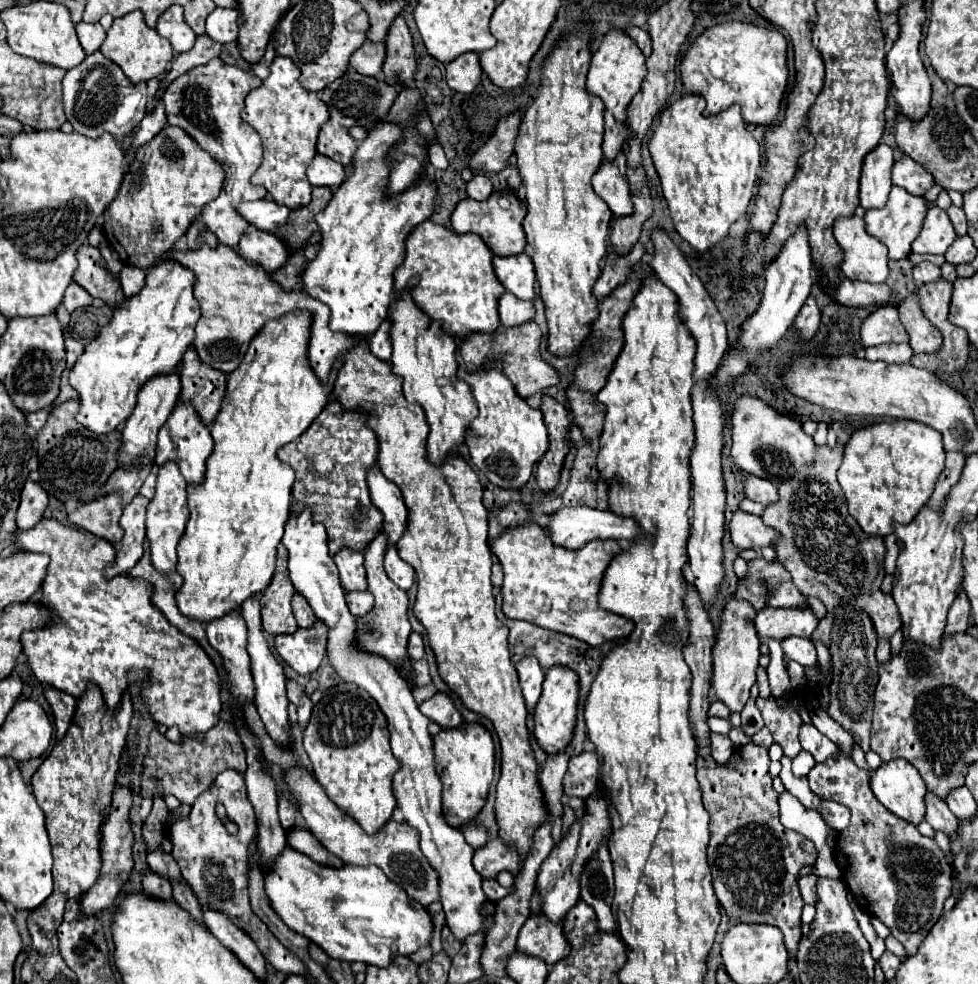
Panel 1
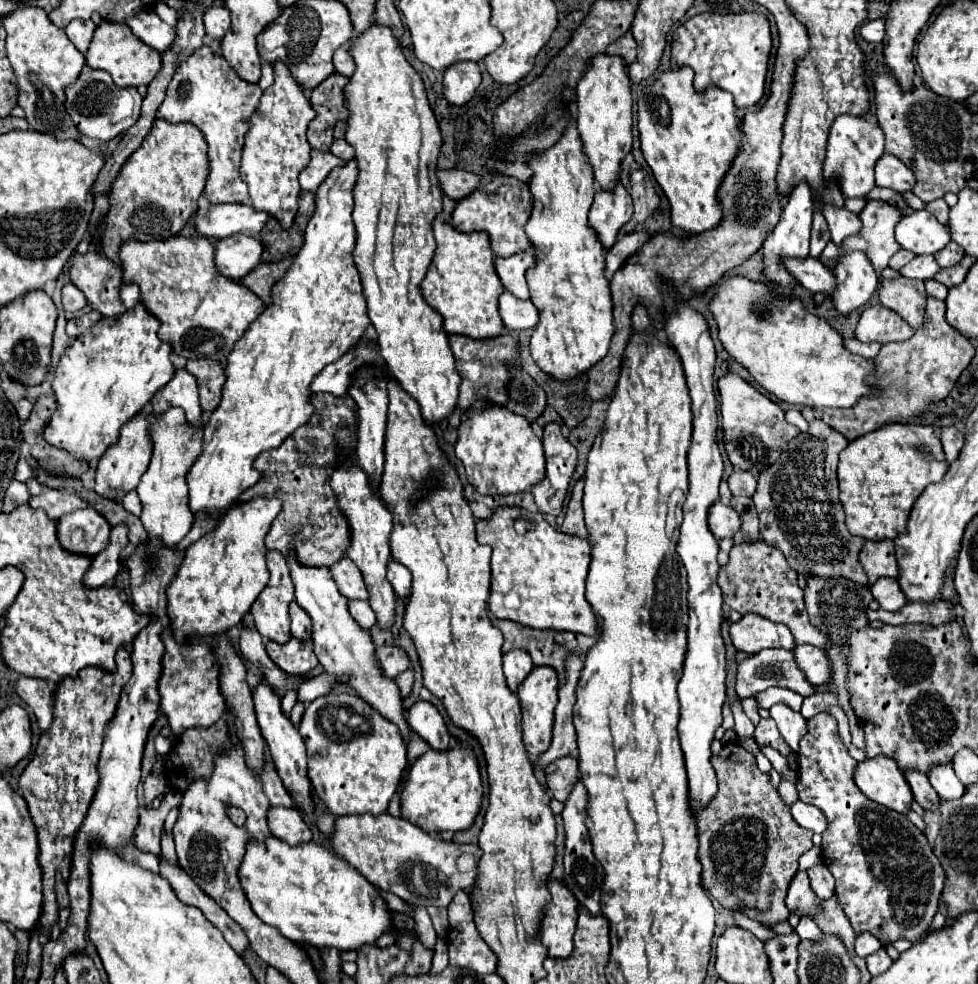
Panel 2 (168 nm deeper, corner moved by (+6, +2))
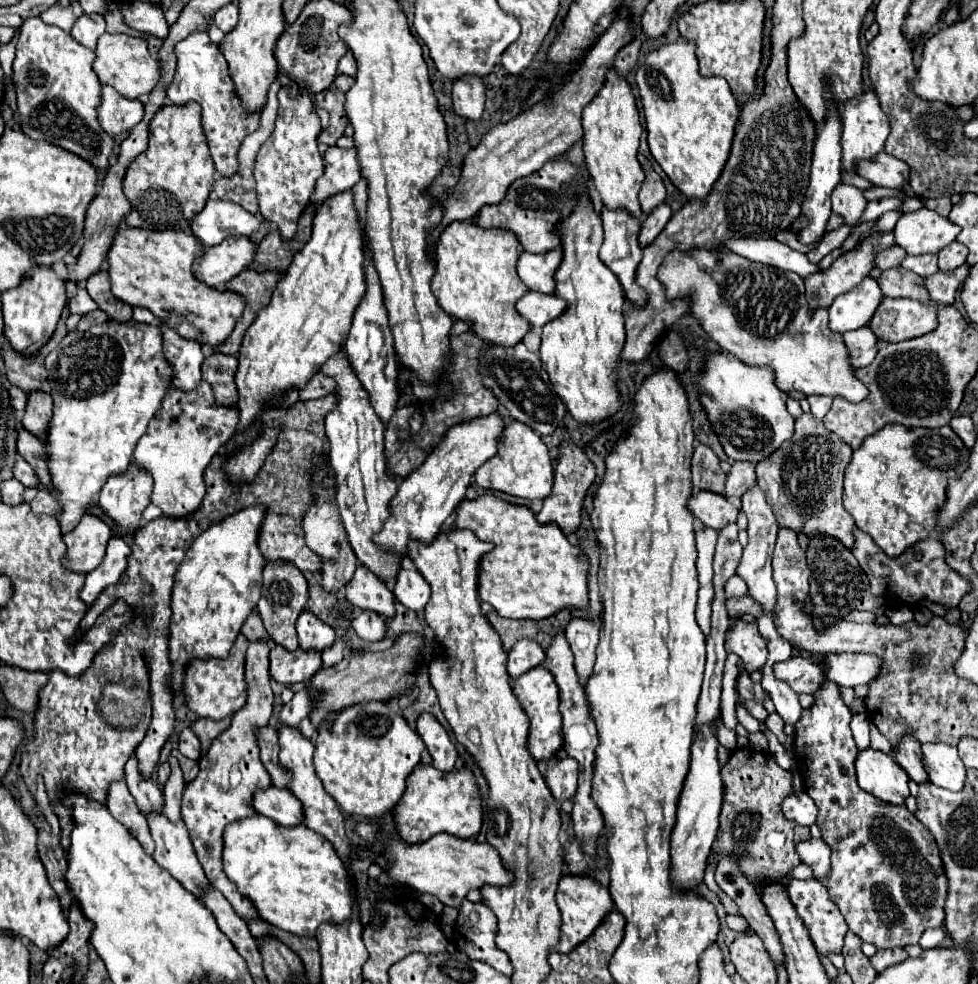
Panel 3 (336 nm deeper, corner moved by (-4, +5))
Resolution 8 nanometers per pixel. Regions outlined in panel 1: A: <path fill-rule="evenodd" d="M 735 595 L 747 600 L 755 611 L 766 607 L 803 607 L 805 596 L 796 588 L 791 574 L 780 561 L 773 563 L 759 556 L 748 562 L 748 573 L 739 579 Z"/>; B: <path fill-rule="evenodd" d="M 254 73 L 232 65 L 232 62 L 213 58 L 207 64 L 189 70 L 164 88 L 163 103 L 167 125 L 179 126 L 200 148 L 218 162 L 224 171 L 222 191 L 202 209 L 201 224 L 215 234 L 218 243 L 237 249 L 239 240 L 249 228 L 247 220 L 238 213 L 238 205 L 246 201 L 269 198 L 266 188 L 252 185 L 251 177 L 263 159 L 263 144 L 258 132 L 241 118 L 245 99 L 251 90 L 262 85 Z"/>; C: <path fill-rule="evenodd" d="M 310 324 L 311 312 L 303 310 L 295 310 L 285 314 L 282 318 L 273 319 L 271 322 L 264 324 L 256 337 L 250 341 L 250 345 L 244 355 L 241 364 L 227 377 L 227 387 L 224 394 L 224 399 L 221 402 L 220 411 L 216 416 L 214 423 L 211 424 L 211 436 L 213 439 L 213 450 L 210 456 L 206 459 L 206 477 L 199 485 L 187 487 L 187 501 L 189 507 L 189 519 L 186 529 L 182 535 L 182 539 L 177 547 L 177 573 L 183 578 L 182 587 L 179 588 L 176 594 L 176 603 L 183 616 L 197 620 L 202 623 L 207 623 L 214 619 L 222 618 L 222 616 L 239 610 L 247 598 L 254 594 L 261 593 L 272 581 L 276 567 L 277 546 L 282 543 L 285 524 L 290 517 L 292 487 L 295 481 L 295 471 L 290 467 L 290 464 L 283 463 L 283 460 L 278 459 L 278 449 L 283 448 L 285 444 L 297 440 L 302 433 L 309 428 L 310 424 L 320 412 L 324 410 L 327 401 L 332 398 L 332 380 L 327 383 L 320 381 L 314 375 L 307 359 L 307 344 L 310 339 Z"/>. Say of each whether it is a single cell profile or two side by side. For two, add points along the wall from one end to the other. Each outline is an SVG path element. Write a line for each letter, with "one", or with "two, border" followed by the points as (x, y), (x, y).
A: one
B: one
C: one

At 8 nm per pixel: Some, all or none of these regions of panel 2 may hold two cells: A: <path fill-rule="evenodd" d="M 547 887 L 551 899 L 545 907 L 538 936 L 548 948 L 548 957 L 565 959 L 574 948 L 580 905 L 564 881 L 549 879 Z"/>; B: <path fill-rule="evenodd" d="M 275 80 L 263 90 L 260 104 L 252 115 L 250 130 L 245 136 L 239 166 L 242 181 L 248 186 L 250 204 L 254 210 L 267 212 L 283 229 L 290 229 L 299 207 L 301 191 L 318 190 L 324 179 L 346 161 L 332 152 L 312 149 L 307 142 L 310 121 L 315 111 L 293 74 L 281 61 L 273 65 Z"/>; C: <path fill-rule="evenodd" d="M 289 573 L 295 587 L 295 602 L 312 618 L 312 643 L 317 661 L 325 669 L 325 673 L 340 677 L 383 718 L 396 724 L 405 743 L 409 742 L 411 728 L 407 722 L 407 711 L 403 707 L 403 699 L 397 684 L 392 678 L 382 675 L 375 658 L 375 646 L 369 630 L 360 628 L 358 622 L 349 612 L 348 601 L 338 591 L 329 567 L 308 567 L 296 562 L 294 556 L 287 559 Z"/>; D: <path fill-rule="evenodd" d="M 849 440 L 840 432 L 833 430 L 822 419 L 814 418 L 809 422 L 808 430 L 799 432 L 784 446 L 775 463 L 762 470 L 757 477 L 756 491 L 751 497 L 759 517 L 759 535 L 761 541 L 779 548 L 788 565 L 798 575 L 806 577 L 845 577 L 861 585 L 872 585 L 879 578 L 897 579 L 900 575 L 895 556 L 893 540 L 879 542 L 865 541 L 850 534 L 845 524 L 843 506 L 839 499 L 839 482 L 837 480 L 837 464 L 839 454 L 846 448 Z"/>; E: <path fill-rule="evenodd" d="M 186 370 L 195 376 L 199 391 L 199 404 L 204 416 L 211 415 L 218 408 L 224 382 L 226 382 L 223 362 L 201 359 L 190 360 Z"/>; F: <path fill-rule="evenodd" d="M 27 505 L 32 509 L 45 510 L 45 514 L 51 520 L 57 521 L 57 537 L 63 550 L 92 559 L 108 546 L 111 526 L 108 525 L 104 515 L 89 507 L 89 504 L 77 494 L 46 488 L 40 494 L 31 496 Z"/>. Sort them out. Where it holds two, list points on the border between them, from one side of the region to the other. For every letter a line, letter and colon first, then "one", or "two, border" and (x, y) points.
A: one
B: two, border (312, 149), (309, 161), (298, 174), (298, 184), (301, 190)
C: one
D: two, border (865, 541), (859, 549), (857, 561), (865, 573), (867, 584)
E: one
F: two, border (88, 507), (75, 509), (63, 515), (57, 521)

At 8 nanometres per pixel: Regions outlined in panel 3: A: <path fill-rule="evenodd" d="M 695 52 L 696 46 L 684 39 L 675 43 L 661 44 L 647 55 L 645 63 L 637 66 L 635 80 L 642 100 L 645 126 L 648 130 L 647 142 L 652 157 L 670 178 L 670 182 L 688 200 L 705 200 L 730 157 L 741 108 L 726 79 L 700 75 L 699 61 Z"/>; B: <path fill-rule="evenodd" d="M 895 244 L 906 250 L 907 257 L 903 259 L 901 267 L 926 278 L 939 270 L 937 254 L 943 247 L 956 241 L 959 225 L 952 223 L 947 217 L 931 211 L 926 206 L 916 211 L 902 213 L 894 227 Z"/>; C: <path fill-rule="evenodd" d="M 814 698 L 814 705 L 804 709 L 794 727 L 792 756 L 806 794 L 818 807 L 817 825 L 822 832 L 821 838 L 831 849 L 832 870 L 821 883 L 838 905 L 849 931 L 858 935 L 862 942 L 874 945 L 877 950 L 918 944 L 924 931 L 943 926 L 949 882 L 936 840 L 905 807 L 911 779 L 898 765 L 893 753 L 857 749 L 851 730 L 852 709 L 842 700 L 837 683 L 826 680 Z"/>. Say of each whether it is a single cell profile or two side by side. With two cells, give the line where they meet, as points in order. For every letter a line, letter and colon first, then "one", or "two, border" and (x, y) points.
A: one
B: two, border (936, 254), (921, 255), (907, 255)
C: two, border (859, 751), (854, 763), (857, 783), (869, 794), (881, 800), (891, 804), (904, 805)

